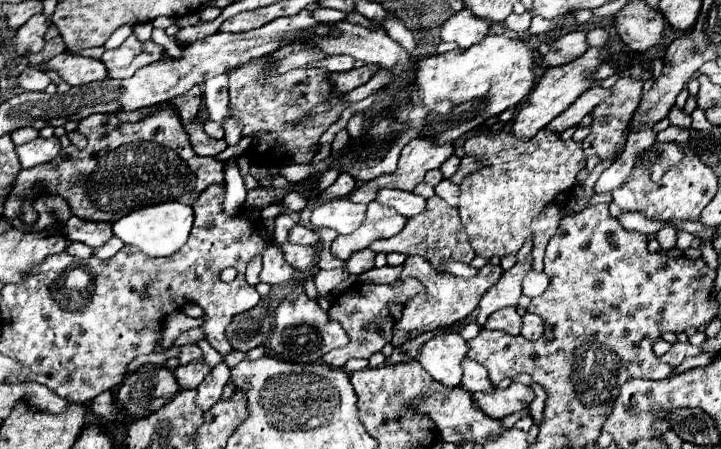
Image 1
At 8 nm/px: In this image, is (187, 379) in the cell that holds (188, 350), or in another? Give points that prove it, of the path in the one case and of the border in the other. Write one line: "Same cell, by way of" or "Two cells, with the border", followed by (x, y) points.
Two cells, with the border (180, 364), (187, 365), (187, 363), (192, 363), (196, 360), (203, 360)

